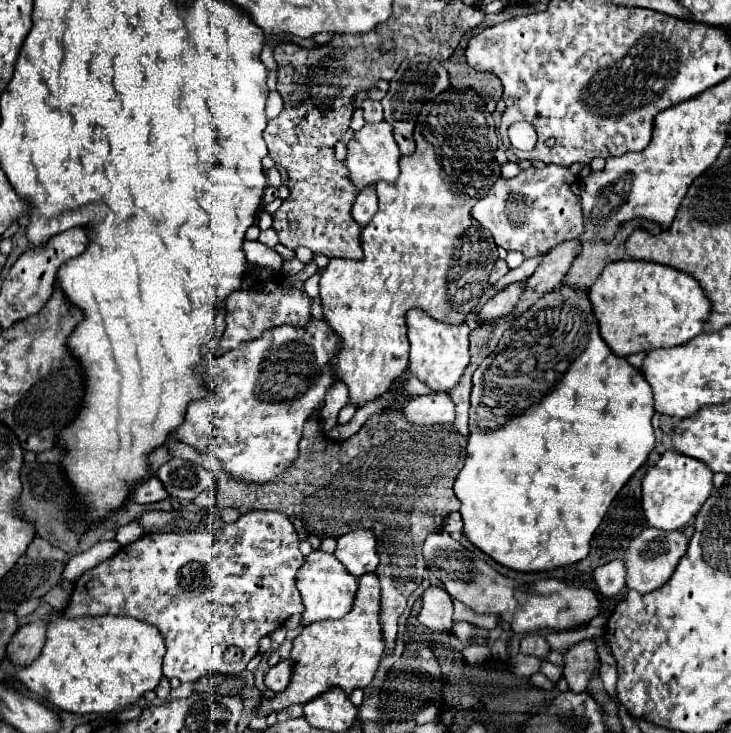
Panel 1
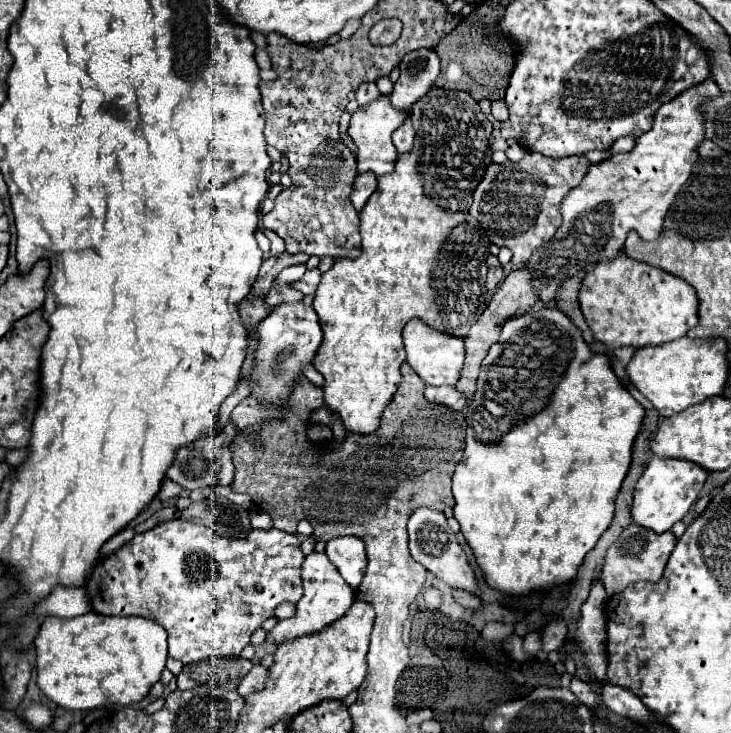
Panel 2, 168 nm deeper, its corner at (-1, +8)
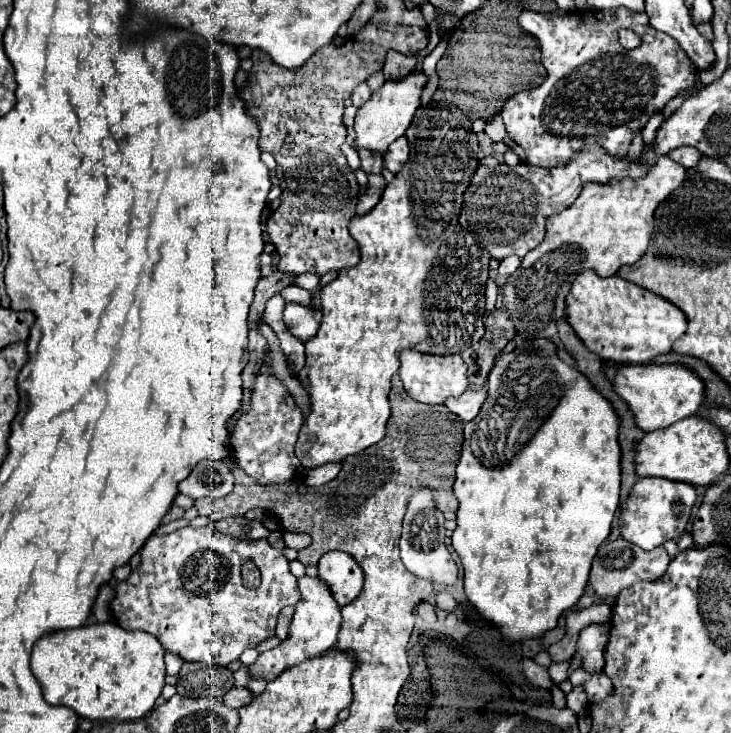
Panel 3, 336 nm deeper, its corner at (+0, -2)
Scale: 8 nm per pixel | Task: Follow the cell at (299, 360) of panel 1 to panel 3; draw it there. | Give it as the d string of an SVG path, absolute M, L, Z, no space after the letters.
M286 304L284 308L284 324L292 336L300 342L308 342L318 332L318 322L312 316L312 306L302 304Z

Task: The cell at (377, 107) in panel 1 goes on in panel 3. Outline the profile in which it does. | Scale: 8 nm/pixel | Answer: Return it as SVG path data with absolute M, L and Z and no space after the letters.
M360 84L360 86L352 92L352 104L354 104L356 108L360 108L362 104L366 104L366 102L370 100L370 96L372 96L372 90L370 90L366 84Z

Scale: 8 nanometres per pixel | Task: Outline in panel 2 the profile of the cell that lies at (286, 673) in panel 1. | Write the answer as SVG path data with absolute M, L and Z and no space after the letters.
M255 664L251 668L251 672L239 682L237 686L237 692L241 696L247 696L251 692L257 692L257 690L263 690L265 688L265 680L267 680L267 668L261 666L261 664Z

